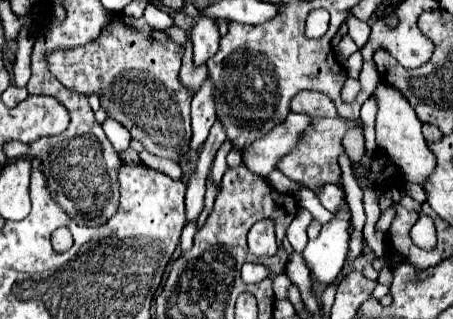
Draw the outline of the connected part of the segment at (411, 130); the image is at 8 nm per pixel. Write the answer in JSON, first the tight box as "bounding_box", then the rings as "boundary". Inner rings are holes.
{"bounding_box":[373,80,435,184],"boundary":[[[381,80],[373,92],[373,98],[377,100],[377,120],[375,120],[377,146],[399,166],[399,172],[407,182],[421,184],[421,180],[427,180],[427,172],[433,172],[435,168],[435,156],[427,148],[427,142],[421,134],[423,124],[419,124],[415,110],[401,96],[401,92],[395,90],[395,86],[387,86]]]}

